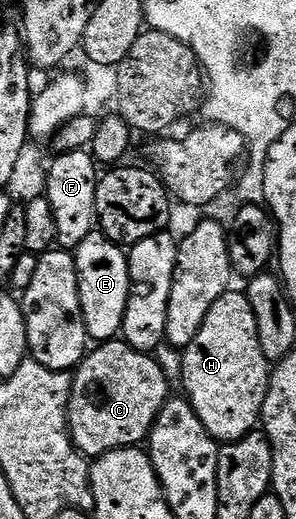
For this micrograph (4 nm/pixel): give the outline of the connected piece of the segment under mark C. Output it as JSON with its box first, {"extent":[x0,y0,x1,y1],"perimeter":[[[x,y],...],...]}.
{"extent":[67,339,169,457],"perimeter":[[[116,339],[96,344],[79,362],[71,378],[67,428],[71,442],[84,457],[104,457],[110,449],[129,449],[146,442],[161,407],[169,400],[167,373],[155,359]]]}

